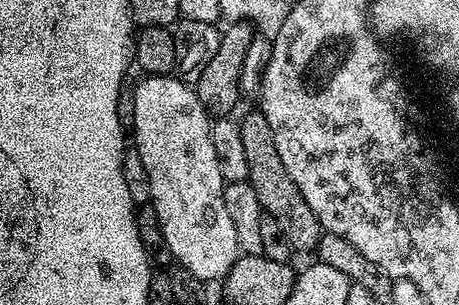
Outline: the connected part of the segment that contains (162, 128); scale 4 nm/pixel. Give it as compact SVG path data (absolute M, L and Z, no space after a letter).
M173 74L142 77L134 91L132 147L139 151L144 169L148 169L150 198L159 217L163 241L170 251L171 260L177 266L188 269L188 273L196 273L196 277L203 281L222 281L240 254L236 228L232 226L232 216L224 205L227 182L220 173L220 161L216 161L216 145L212 145L211 116L207 115L204 105L198 100L197 90L193 86L185 87L181 82L185 83Z

